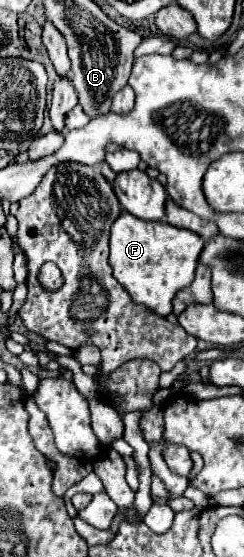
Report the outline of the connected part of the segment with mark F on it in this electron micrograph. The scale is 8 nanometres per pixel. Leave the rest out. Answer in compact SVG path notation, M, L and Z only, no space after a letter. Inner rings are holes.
M122 211L110 229L108 261L116 281L124 285L134 303L166 317L172 311L174 295L192 283L202 247L204 239L188 229L168 225L164 221L142 221L132 217L128 211Z

